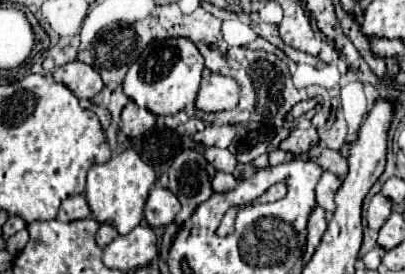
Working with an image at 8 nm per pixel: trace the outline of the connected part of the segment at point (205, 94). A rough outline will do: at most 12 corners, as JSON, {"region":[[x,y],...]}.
{"region":[[203,71],[195,107],[225,111],[239,103],[233,77]]}

